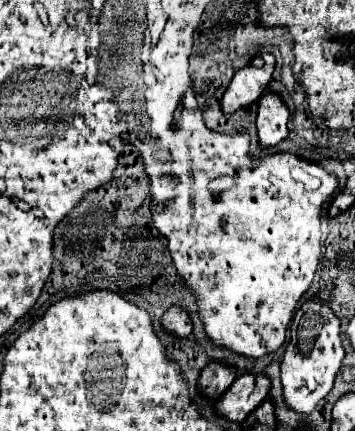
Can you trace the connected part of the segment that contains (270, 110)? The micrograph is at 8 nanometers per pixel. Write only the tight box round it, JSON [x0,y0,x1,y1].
[258,92,290,146]

